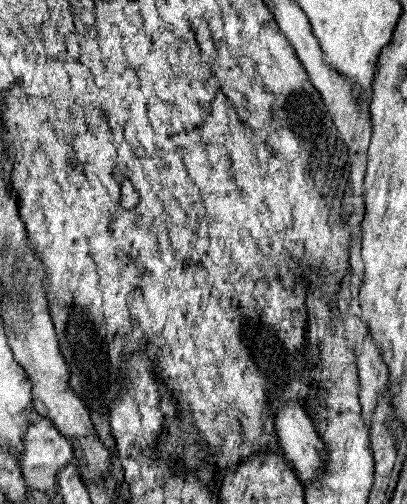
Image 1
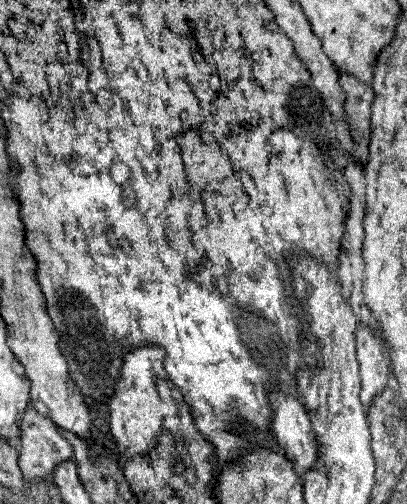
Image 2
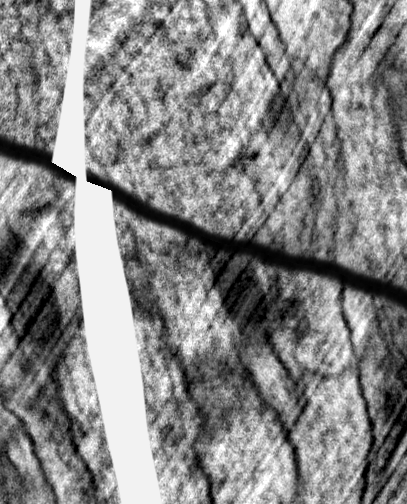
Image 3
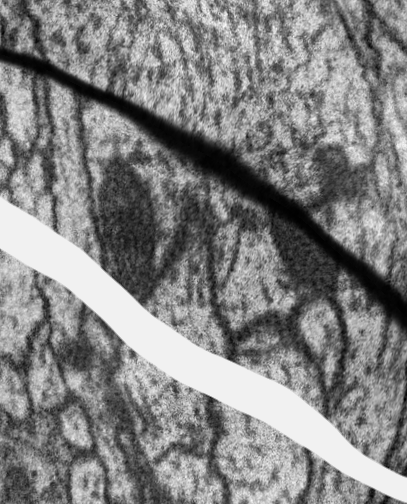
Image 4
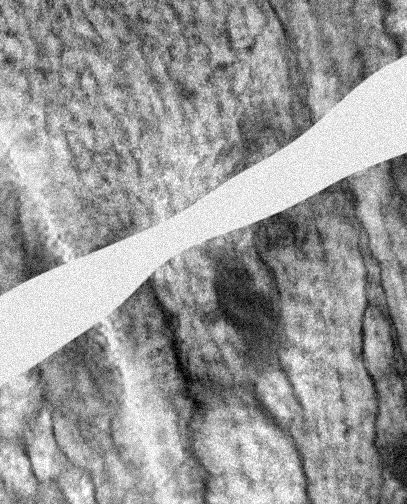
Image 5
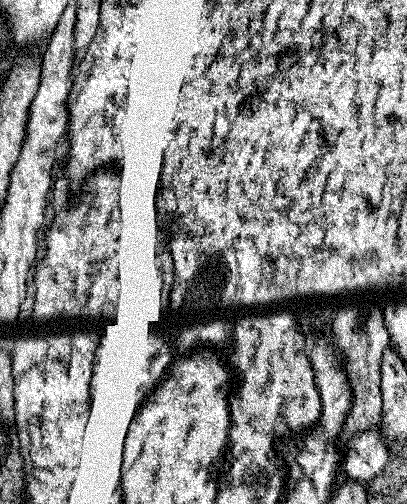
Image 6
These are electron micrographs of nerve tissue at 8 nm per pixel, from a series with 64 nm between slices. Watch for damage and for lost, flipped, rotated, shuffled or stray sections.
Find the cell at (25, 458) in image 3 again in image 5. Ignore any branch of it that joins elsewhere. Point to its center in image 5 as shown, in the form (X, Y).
(79, 489)

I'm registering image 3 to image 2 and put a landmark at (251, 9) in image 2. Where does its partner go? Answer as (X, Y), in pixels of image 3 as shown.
(225, 13)

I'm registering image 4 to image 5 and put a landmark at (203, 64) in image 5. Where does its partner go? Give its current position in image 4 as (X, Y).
(259, 65)

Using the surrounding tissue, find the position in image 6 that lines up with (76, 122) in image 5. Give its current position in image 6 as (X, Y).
(328, 182)

